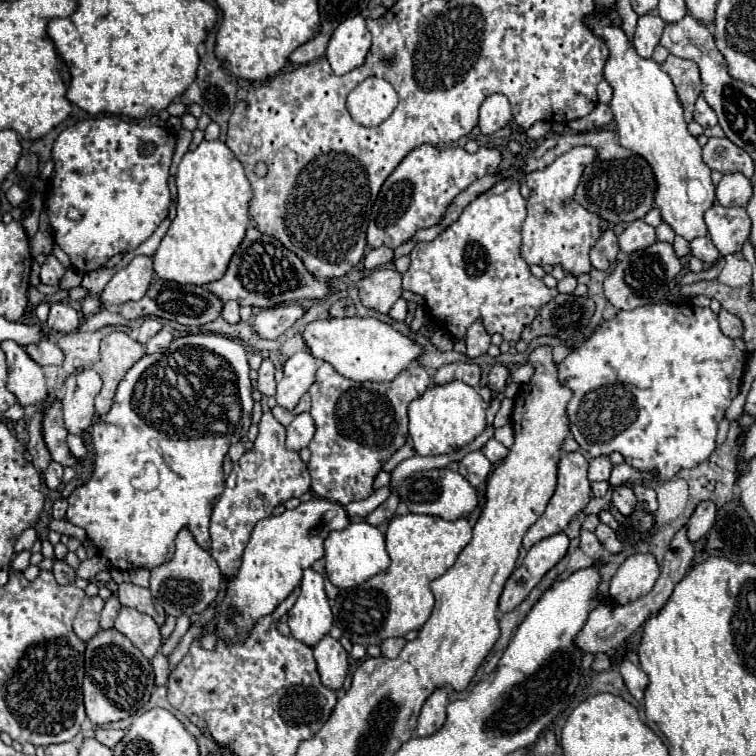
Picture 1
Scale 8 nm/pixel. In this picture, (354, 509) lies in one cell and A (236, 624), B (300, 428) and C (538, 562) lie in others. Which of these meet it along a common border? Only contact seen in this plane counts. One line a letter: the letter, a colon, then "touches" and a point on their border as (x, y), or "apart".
A: touches (346, 513)
B: apart
C: apart

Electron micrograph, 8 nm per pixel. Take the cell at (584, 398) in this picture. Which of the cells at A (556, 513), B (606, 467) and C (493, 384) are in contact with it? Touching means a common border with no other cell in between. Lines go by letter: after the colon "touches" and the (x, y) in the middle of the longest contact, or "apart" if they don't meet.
A: touches (584, 454)
B: touches (598, 456)
C: apart

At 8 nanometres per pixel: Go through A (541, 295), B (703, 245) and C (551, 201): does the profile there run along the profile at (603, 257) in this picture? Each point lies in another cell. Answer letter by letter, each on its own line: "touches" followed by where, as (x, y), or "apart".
A: apart
B: apart
C: touches (591, 249)

